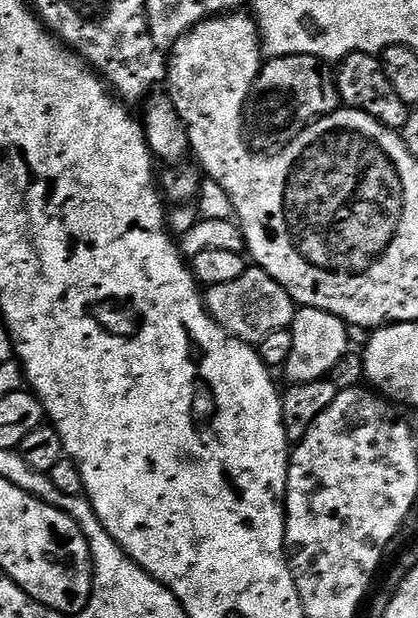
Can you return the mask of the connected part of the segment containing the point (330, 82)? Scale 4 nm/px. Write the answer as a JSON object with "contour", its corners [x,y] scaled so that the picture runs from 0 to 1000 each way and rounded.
{"contour":[[[696,87],[636,95],[624,118],[610,126],[596,165],[586,170],[586,191],[598,209],[627,214],[634,220],[656,220],[663,227],[701,227],[720,212],[746,209],[749,202],[794,189],[804,175],[818,173],[816,154],[806,144],[799,112],[780,99],[744,87]]]}

